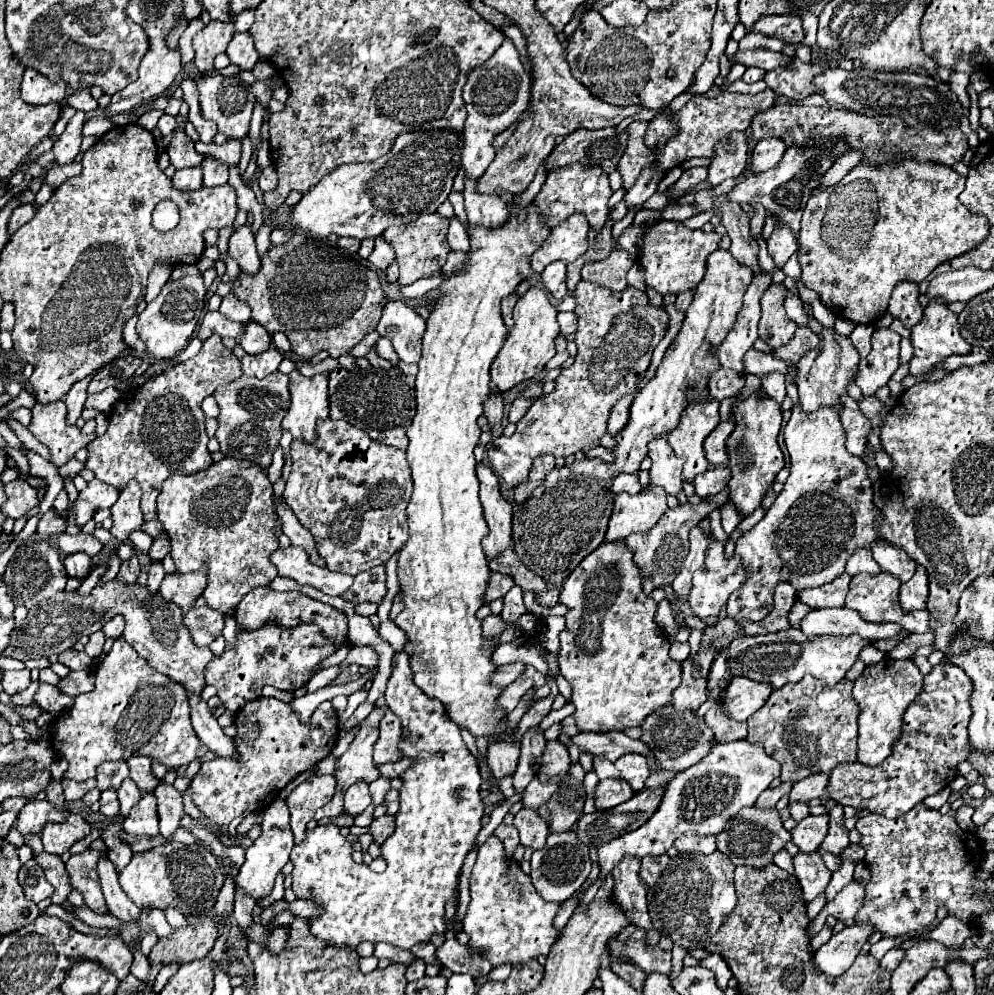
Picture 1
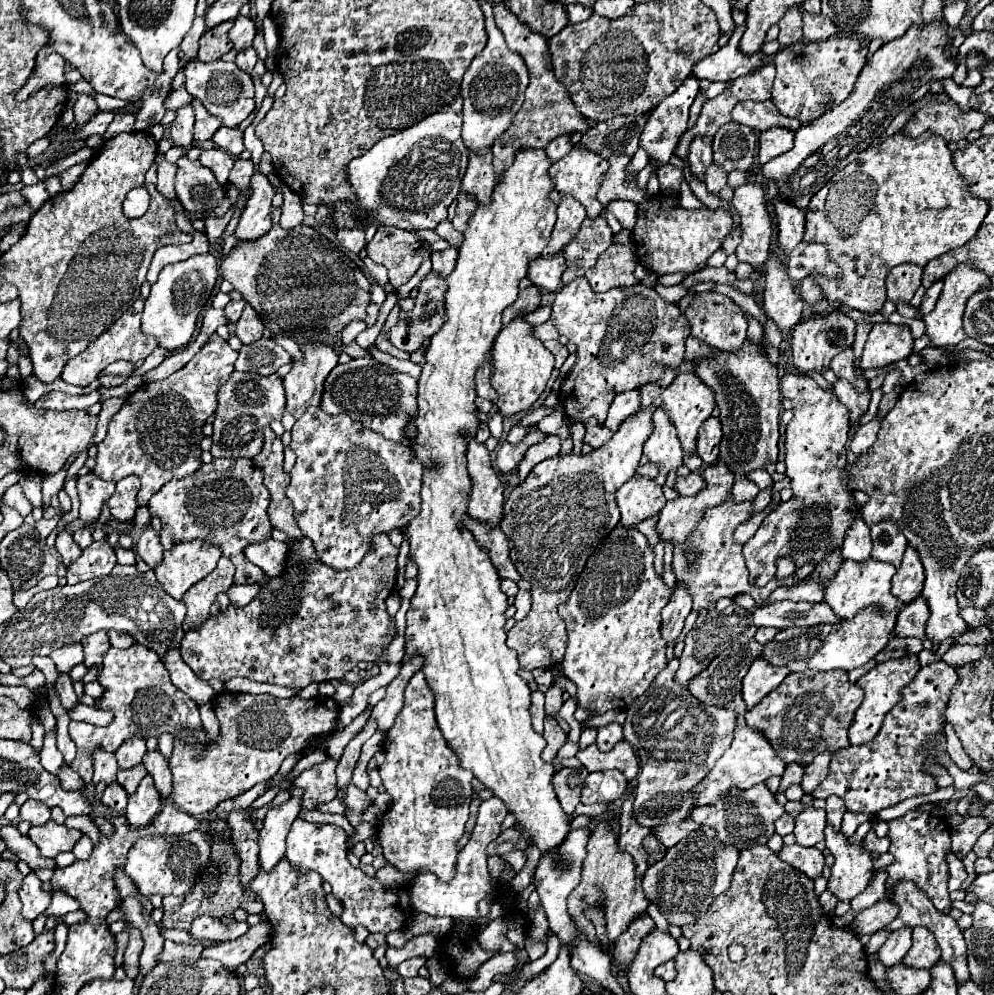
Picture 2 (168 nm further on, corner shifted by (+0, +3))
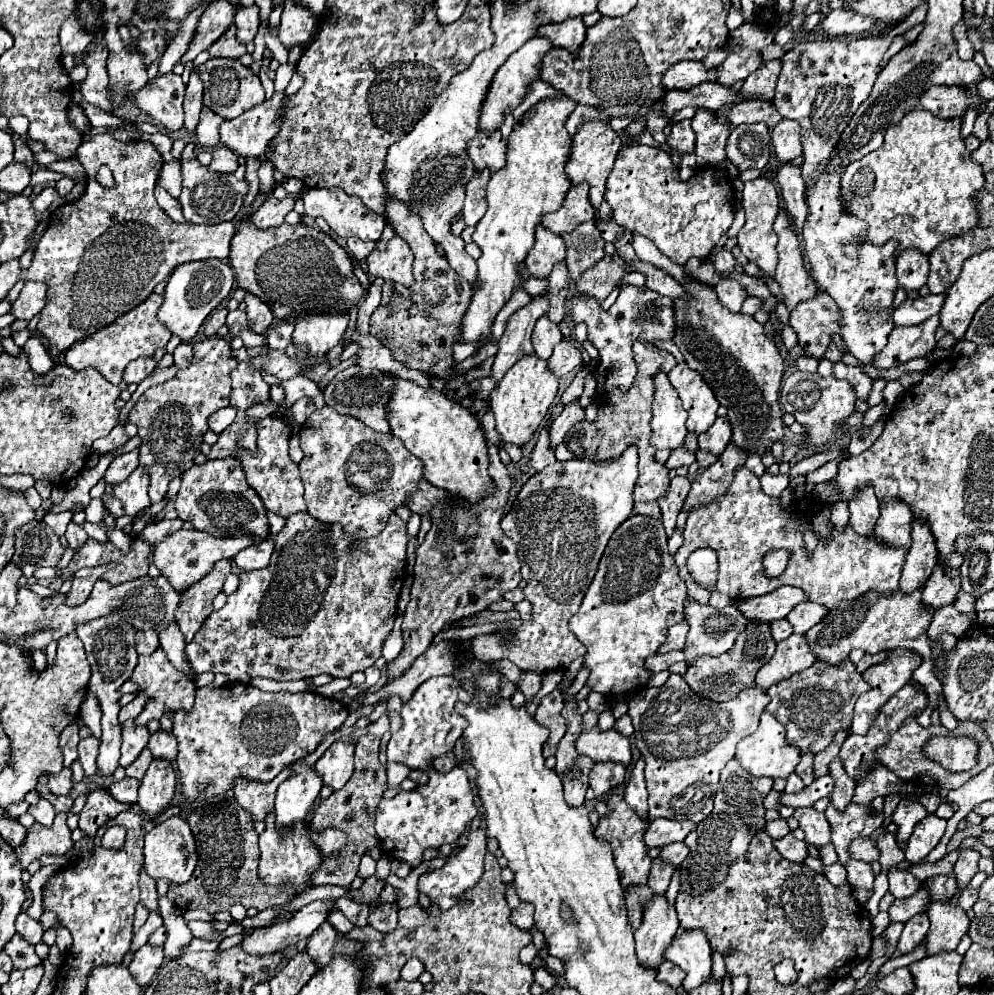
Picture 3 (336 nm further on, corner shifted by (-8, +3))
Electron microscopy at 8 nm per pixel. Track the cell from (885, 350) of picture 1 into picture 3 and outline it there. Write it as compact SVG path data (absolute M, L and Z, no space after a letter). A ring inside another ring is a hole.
M934 315L932 319L928 319L920 325L910 325L910 327L896 325L888 337L884 351L874 355L874 365L878 369L890 369L890 367L906 363L910 359L930 355L936 345L934 331L938 325L940 325L938 315Z

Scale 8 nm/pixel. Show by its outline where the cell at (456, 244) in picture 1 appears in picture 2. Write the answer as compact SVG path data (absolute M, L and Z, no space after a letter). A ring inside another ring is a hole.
M460 193L460 195L458 195L456 217L452 219L452 223L454 223L454 227L456 227L458 231L466 231L468 219L470 219L470 215L476 211L476 207L478 207L474 199L476 199L476 197L470 195L470 193Z

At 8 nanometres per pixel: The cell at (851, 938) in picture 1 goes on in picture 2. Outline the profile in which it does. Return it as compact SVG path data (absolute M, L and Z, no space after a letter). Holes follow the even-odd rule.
M882 899L872 907L860 911L858 917L848 925L848 929L852 929L856 935L876 933L878 929L892 923L896 915L898 915L898 905L892 899Z

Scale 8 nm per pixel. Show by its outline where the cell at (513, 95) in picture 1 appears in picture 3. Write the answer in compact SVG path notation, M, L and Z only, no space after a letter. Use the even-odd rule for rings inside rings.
M534 37L526 45L522 45L514 55L510 55L510 59L506 59L506 63L496 71L494 83L490 83L490 91L486 93L486 99L482 103L480 119L478 119L478 129L480 131L494 133L496 129L500 129L500 125L504 121L504 115L512 113L524 101L526 93L530 91L530 85L538 79L542 57L550 51L550 47L552 47L550 39L546 39L546 37Z

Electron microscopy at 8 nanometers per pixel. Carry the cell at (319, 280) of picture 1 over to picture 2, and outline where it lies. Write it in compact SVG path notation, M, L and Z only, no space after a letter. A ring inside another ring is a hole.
M304 223L288 231L274 225L266 235L238 243L222 261L220 275L258 311L272 335L310 329L340 335L350 321L364 319L370 305L370 281L364 273L344 251Z

